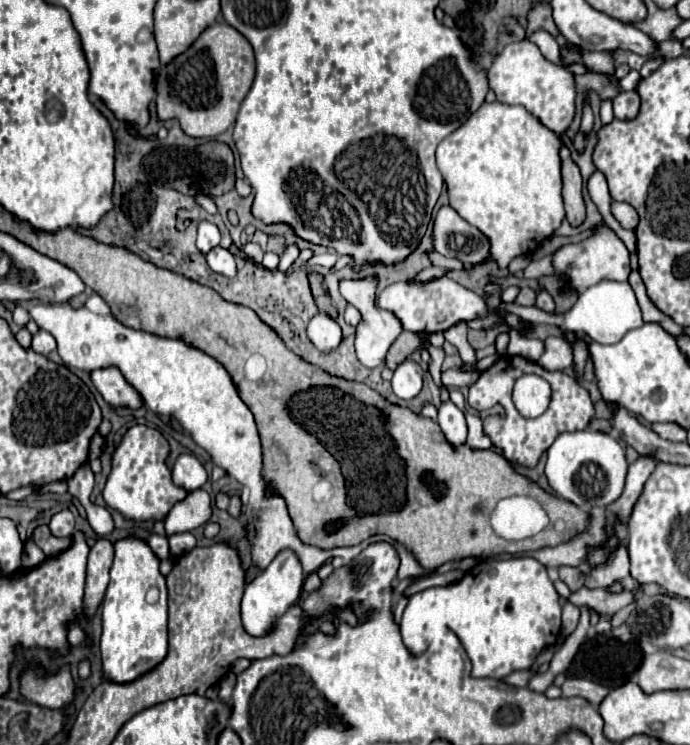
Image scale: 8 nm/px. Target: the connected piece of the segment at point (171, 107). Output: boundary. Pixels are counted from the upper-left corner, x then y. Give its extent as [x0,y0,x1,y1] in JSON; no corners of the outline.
[157,23,255,137]

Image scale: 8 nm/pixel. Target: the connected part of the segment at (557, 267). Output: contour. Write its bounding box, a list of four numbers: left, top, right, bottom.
[553,225,629,293]

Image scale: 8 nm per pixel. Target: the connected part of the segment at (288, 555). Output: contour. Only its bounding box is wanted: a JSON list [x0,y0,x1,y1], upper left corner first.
[241,551,305,637]

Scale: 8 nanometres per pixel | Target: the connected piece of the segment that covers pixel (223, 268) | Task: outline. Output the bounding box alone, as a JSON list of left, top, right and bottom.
[207,247,235,277]

